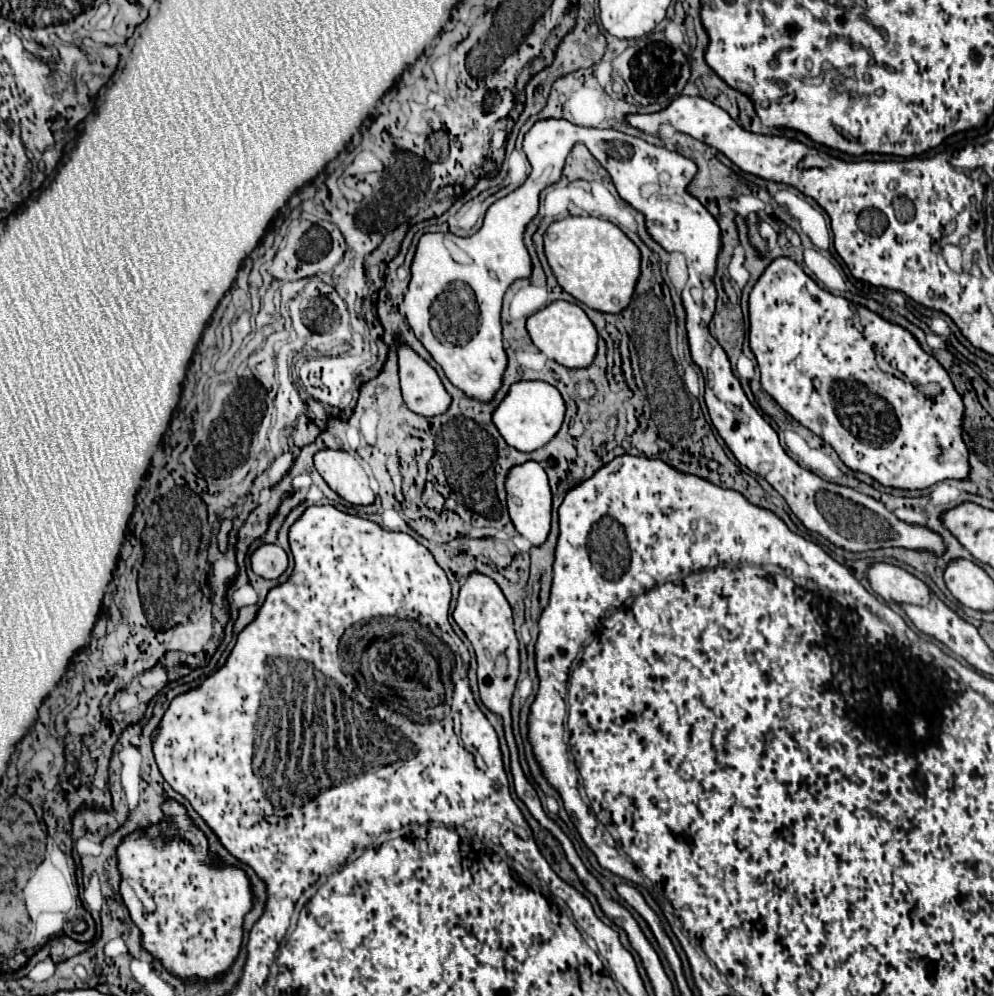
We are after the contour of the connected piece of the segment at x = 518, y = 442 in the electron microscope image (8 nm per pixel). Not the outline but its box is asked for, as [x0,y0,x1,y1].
[493,382,565,452]

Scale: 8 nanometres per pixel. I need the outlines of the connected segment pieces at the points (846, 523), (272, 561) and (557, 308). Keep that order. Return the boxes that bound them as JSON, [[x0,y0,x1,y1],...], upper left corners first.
[[683,282,945,556],[251,544,287,580],[527,300,599,370]]

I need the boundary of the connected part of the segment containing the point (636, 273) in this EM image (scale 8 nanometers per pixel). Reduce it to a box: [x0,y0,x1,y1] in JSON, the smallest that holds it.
[545,216,641,314]

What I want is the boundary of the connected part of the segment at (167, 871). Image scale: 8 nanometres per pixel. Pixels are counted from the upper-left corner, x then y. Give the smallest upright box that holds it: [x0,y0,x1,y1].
[117,800,253,980]

